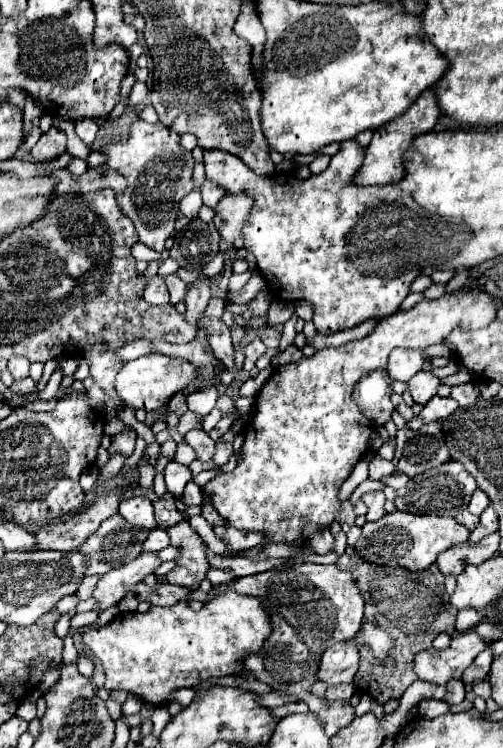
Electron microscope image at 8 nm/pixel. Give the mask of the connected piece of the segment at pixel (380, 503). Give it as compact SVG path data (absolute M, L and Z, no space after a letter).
M372 491L372 493L366 493L362 495L362 501L368 505L368 513L366 513L366 519L368 521L376 521L384 515L384 493L382 491Z

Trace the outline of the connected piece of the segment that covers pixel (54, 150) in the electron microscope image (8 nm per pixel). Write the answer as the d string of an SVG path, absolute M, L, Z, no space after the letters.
M50 127L48 133L42 133L40 141L32 147L34 161L46 163L60 157L66 151L66 133L58 127Z

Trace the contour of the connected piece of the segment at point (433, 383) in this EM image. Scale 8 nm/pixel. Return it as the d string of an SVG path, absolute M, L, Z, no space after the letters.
M424 369L420 373L416 373L410 381L408 381L408 389L410 389L410 395L416 403L420 405L426 405L438 391L438 385L440 385L440 379L436 375L432 375L432 371Z

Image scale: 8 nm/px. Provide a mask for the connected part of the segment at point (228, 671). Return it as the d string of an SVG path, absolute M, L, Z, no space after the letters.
M228 591L204 603L200 611L192 611L188 603L176 603L172 607L152 605L146 613L138 613L138 611L118 613L106 627L86 631L84 643L102 661L106 669L108 691L122 689L138 697L146 705L164 707L170 701L170 695L182 687L194 687L214 677L240 675L244 671L244 657L250 653L258 653L270 633L272 633L272 625L262 605L262 599Z

